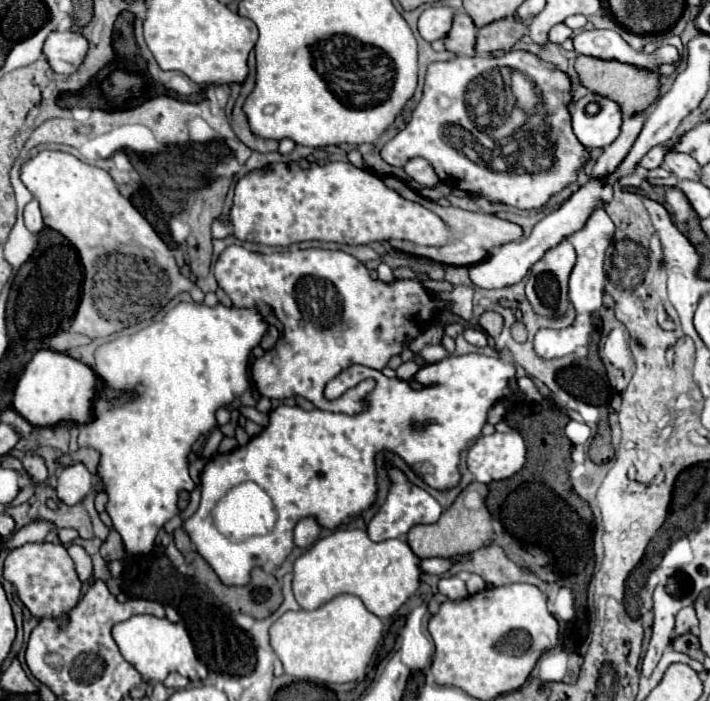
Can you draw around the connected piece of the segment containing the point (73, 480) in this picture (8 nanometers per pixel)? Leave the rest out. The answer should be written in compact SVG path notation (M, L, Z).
M72 463L64 467L58 475L56 493L66 505L80 503L92 491L92 473L84 463Z

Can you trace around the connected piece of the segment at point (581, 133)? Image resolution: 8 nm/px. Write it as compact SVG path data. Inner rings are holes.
M586 93L570 109L570 113L572 113L574 135L586 149L594 149L594 147L604 149L620 133L620 117L622 117L620 107L614 101L604 99L596 93ZM590 103L594 103L598 107L598 111L594 115L590 115L586 109Z

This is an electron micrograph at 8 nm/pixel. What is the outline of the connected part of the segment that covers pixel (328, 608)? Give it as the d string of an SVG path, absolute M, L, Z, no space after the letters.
M338 595L314 611L286 611L270 627L270 645L280 657L284 673L316 683L364 680L380 639L382 621L356 595Z

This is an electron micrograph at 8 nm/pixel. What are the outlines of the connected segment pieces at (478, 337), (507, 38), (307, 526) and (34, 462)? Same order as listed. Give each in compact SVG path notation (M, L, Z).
M466 327L462 335L464 335L464 339L468 343L478 345L478 347L486 347L486 333L482 329L478 329L478 327Z
M516 17L498 19L478 31L476 51L478 53L482 53L482 51L490 53L490 51L498 51L498 49L510 51L512 45L516 41L520 41L524 35L526 35L526 25L520 19L516 19Z
M304 517L298 521L296 529L294 529L294 543L302 549L310 547L320 535L320 525L314 517Z
M26 455L26 457L22 459L22 465L24 465L24 469L32 475L32 481L38 483L38 485L48 477L46 461L44 461L40 455Z

